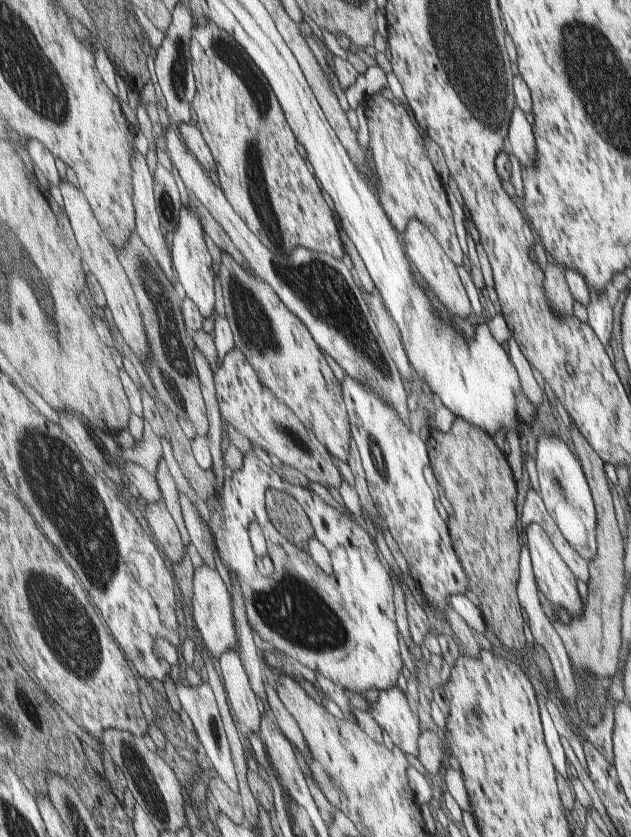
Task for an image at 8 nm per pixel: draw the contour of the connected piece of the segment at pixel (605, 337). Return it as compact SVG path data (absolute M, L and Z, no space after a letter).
M605 293L592 295L589 306L586 306L587 323L593 327L601 342L605 346L613 340L613 306L609 304L609 298Z

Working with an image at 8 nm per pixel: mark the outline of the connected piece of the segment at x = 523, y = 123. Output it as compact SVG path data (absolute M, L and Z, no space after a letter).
M513 108L512 121L508 130L508 142L514 156L521 167L527 169L535 164L537 158L537 143L534 126L531 126L527 114L521 108Z

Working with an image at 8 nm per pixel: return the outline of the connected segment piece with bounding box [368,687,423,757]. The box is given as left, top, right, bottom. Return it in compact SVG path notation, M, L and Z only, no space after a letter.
M398 687L380 692L379 698L371 703L368 709L373 718L379 723L379 726L388 733L393 744L399 747L403 752L418 757L420 755L420 738L422 737L423 726L421 718L416 713L415 707L409 705L407 694Z

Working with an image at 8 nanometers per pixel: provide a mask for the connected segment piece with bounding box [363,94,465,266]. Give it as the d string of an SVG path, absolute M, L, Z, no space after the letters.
M379 94L368 97L363 104L370 134L369 147L377 168L375 186L391 222L403 234L411 219L422 220L436 236L445 252L455 260L455 264L463 264L465 254L457 238L453 210L443 182L437 176L437 170L429 158L429 150L423 138L425 134L419 132L420 128L417 128L409 112L401 105L395 106L393 100L386 100Z

